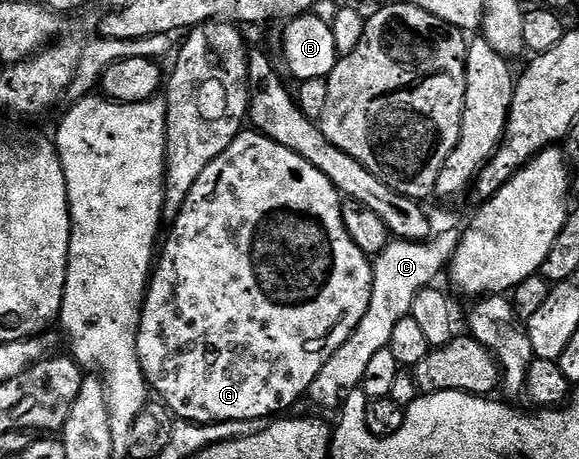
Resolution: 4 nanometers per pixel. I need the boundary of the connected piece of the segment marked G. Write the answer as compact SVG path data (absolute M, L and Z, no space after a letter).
M242 131L229 144L227 151L223 151L223 155L211 162L203 175L199 175L195 187L191 187L191 195L187 195L187 203L181 208L181 214L171 223L170 229L173 230L169 238L166 241L164 238L159 260L149 278L145 303L141 306L141 322L137 328L137 354L145 380L149 382L152 392L172 411L174 418L196 425L216 421L265 421L292 410L289 408L301 396L304 398L308 394L319 371L339 351L339 347L347 343L371 303L374 262L359 251L359 247L355 247L355 239L347 233L342 204L341 194L331 179L319 171L319 167L311 167L311 163L295 155L295 151L256 131Z

